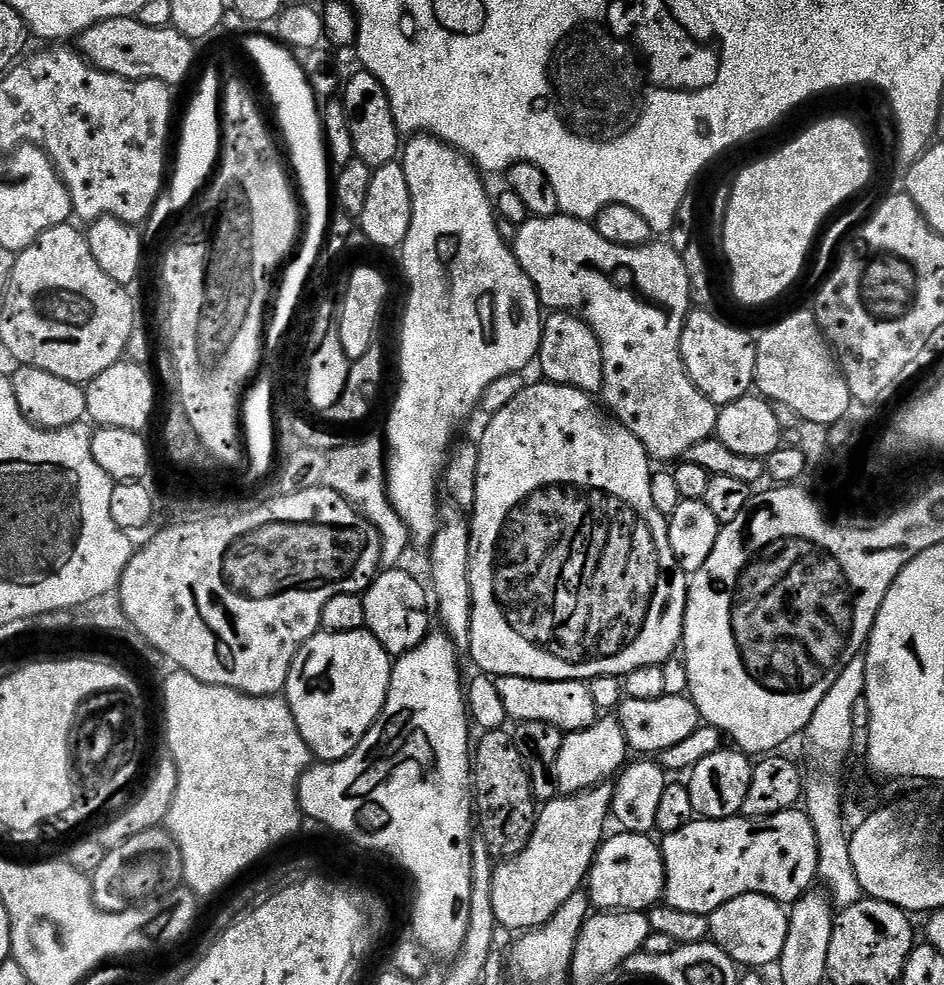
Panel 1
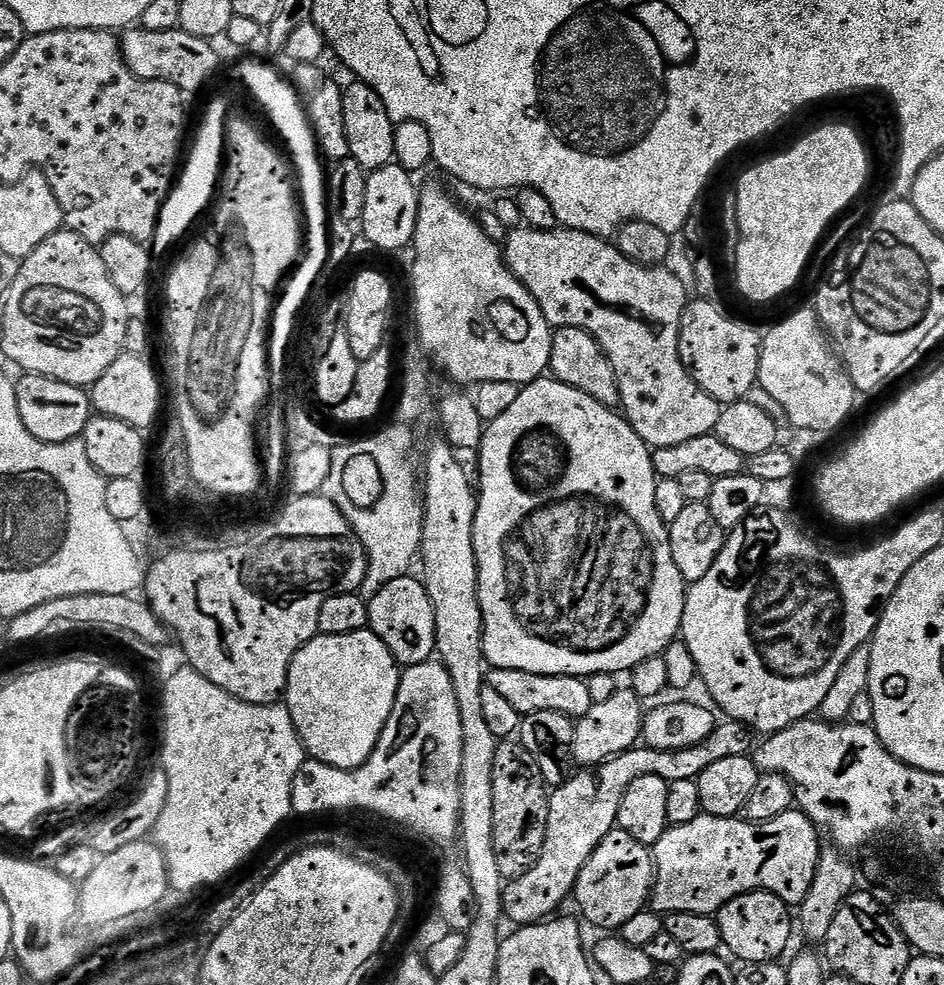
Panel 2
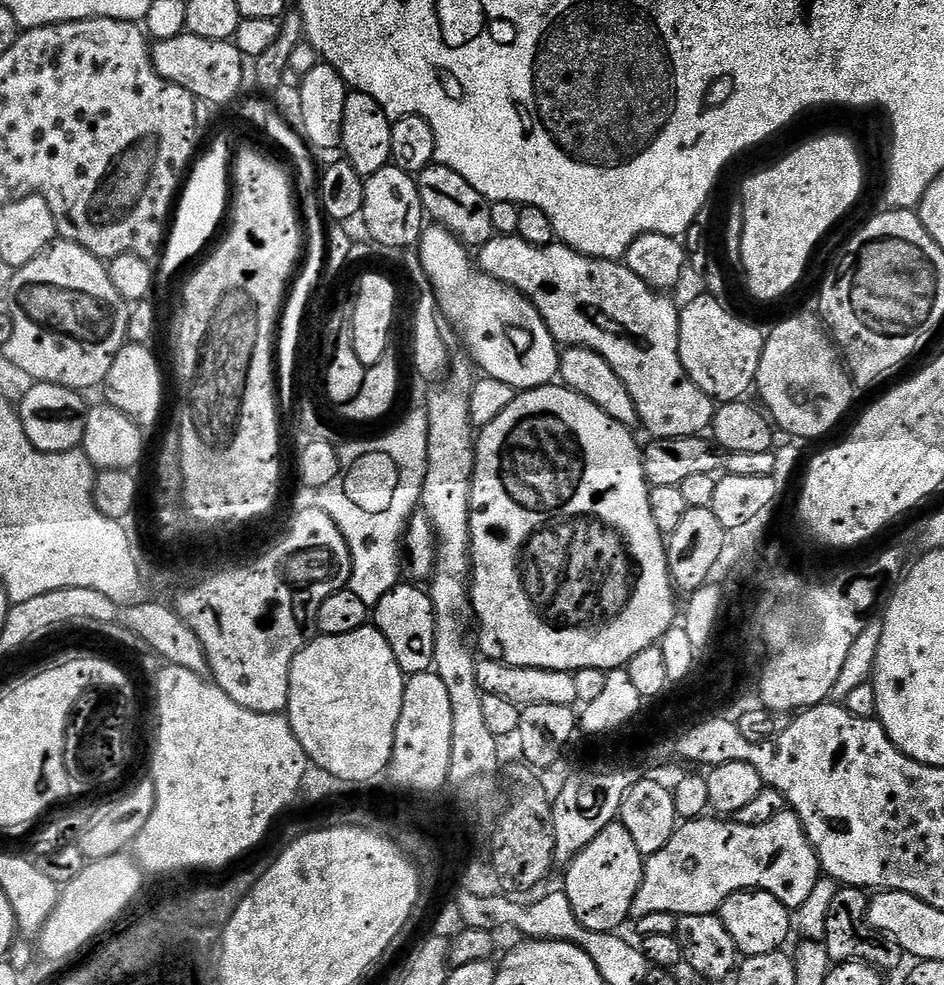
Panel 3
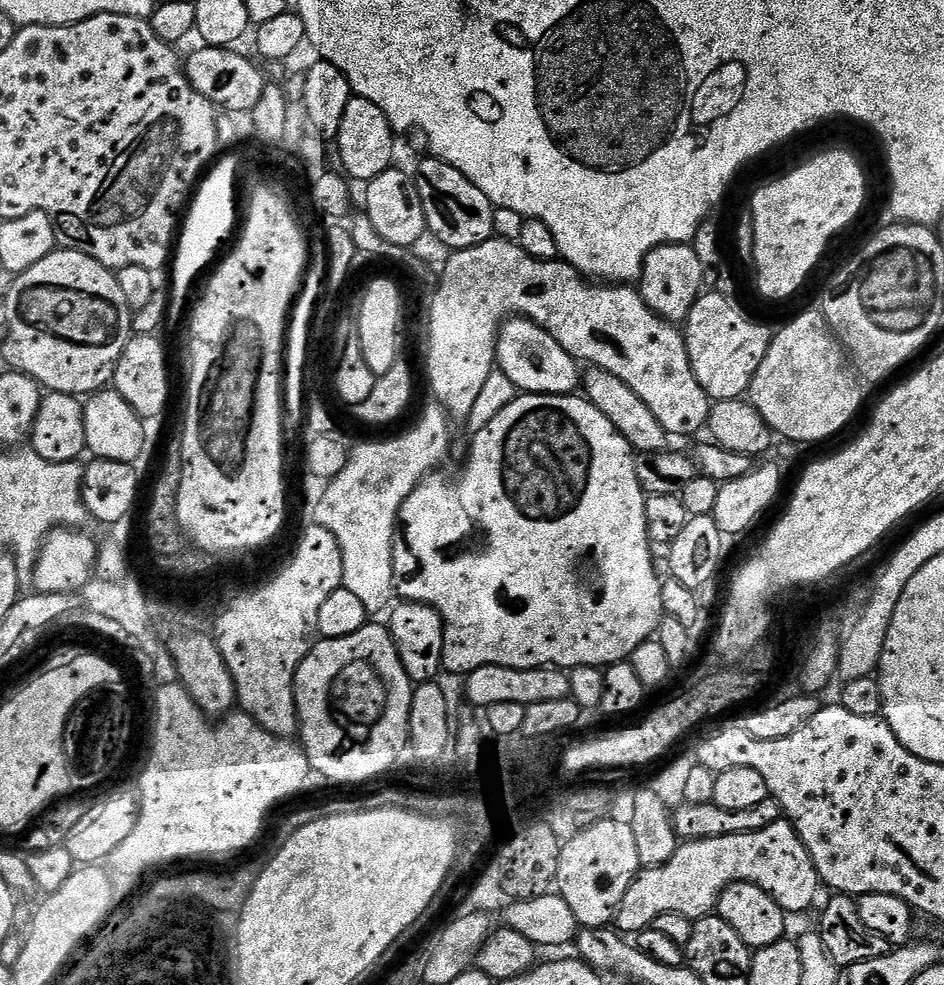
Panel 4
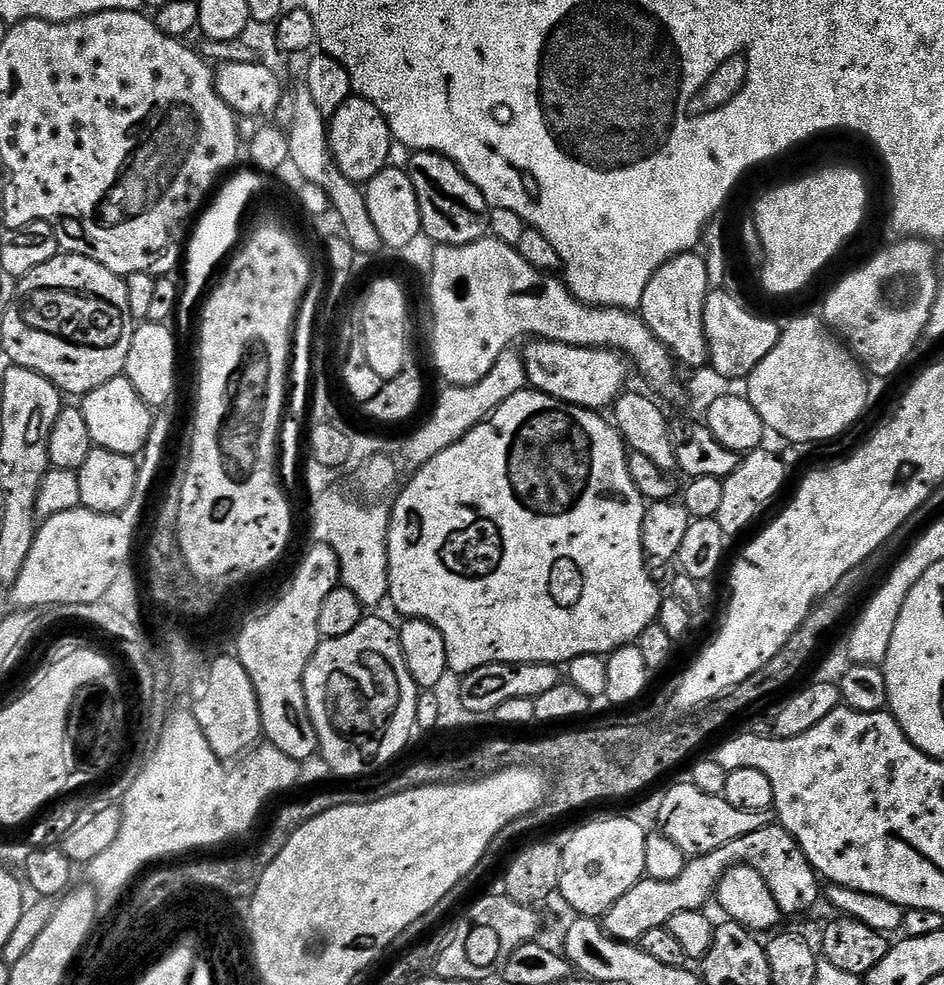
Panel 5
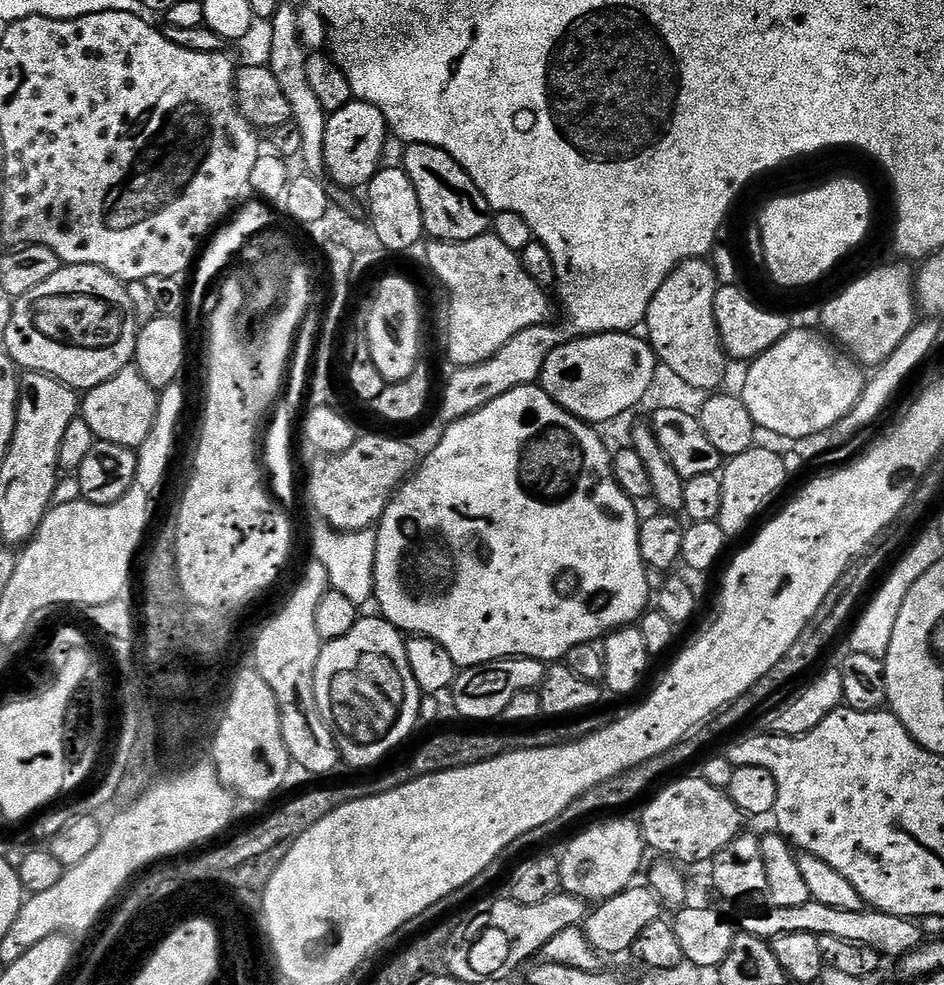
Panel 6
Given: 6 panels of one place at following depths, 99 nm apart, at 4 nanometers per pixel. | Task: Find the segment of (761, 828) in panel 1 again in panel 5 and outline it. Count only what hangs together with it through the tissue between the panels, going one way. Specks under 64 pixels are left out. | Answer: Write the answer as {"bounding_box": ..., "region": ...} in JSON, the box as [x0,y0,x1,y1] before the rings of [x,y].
{"bounding_box":[602,822,821,942],"region":[[[772,822],[762,830],[754,830],[754,834],[746,834],[746,838],[734,838],[734,842],[722,846],[722,850],[714,850],[705,856],[689,859],[685,863],[682,874],[678,874],[678,878],[673,880],[650,880],[647,878],[640,880],[630,890],[626,890],[626,894],[622,894],[622,898],[618,898],[618,902],[614,902],[614,906],[610,906],[610,910],[602,918],[603,926],[608,931],[608,935],[613,936],[615,940],[638,942],[642,938],[642,934],[646,934],[646,930],[665,927],[668,920],[674,918],[674,914],[682,914],[682,910],[701,911],[705,907],[704,903],[715,897],[718,882],[724,877],[726,870],[733,868],[736,864],[745,864],[758,870],[758,874],[762,874],[766,886],[770,886],[770,890],[778,902],[781,913],[788,915],[789,912],[790,915],[796,916],[799,912],[808,912],[815,906],[819,896],[821,899],[821,877],[812,869],[812,863],[806,858],[806,854],[798,846],[796,839],[785,828],[780,827],[779,823]]]}

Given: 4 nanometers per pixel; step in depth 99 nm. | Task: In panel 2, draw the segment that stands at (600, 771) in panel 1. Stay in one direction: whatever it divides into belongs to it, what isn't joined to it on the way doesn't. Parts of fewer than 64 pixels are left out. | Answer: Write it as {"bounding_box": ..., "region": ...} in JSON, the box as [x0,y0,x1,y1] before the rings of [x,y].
{"bounding_box":[573,686,645,770],"region":[[[628,686],[617,687],[606,702],[592,703],[590,710],[586,710],[586,714],[575,721],[573,761],[577,765],[580,763],[581,769],[592,770],[607,760],[613,760],[618,754],[637,747],[642,736],[645,711],[642,700]]]}

